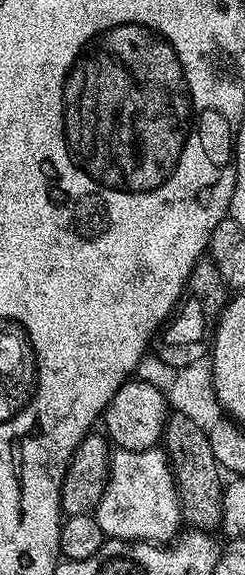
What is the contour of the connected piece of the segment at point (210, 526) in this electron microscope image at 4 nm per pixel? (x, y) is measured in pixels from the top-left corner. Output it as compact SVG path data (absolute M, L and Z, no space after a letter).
M171 413L166 420L164 449L170 466L174 469L174 483L178 489L178 503L182 509L183 523L196 530L217 531L221 527L224 513L224 474L216 456L212 456L209 433L198 428L195 421L188 419L187 416Z

